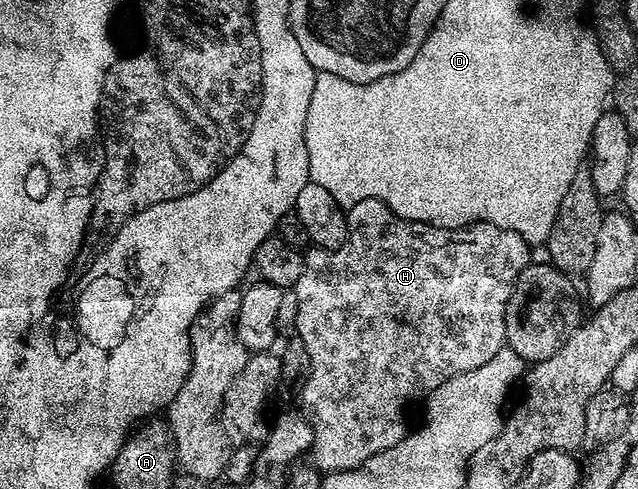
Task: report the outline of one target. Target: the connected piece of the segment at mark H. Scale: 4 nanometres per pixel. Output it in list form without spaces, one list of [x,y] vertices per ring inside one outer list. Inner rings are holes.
[[[367,199],[366,201],[358,201],[353,207],[347,208],[348,217],[348,240],[346,245],[339,247],[337,251],[324,251],[321,247],[312,247],[304,256],[304,268],[302,269],[302,277],[298,277],[296,286],[294,288],[296,296],[298,297],[298,321],[296,322],[296,335],[301,341],[301,345],[308,355],[308,375],[305,378],[303,387],[299,388],[298,395],[300,395],[300,404],[298,410],[304,416],[304,420],[310,425],[312,430],[312,450],[310,452],[311,462],[314,464],[317,471],[321,473],[331,473],[334,471],[353,471],[358,465],[362,465],[370,457],[374,457],[378,453],[382,453],[386,449],[390,449],[394,445],[398,445],[398,441],[402,441],[404,436],[410,430],[410,424],[404,420],[404,410],[407,409],[411,403],[427,400],[434,389],[438,389],[438,385],[442,385],[446,381],[450,381],[450,377],[458,377],[462,373],[466,373],[470,369],[478,369],[478,365],[486,365],[486,361],[490,361],[490,357],[494,357],[494,353],[498,353],[506,346],[506,325],[504,324],[504,314],[507,312],[507,303],[510,301],[511,293],[515,288],[516,278],[522,273],[524,267],[530,263],[528,258],[528,251],[530,245],[521,235],[514,233],[510,229],[502,229],[498,225],[490,225],[489,223],[469,223],[466,227],[431,227],[428,223],[411,223],[409,219],[399,219],[393,213],[388,204],[381,201],[381,199]]]

